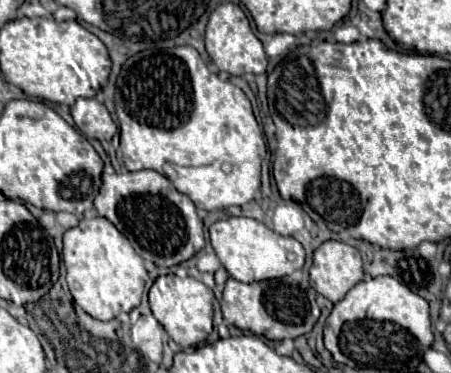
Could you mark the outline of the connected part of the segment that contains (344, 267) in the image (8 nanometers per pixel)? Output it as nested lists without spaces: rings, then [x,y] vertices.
[[[324,241],[314,251],[314,263],[310,267],[310,281],[316,293],[324,295],[332,303],[344,299],[344,295],[360,283],[364,277],[360,251],[342,241]]]

